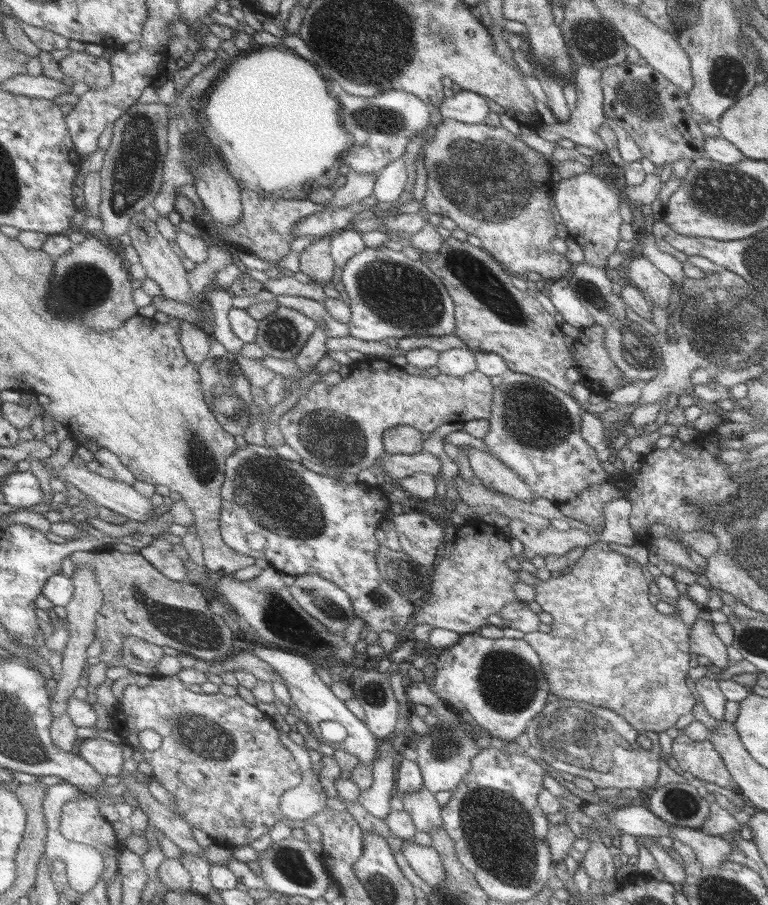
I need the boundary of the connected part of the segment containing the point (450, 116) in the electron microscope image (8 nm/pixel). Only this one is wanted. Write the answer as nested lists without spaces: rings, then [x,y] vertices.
[[[465,89],[453,97],[448,97],[439,107],[443,122],[459,120],[468,124],[480,124],[487,122],[490,112],[488,102],[483,96]]]

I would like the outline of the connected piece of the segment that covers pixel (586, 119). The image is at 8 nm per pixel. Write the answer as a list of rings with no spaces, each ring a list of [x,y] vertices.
[[[576,66],[574,77],[576,79],[577,101],[575,109],[571,110],[571,115],[567,121],[558,121],[555,124],[544,124],[537,130],[537,135],[548,142],[559,140],[570,140],[576,145],[585,146],[596,153],[602,154],[608,152],[604,142],[600,140],[599,128],[605,124],[605,114],[603,111],[603,90],[601,89],[601,72],[602,70],[593,66]]]

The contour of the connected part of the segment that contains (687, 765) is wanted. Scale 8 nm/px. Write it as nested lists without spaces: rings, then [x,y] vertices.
[[[685,734],[673,740],[672,756],[683,773],[692,779],[699,779],[721,787],[721,791],[736,791],[736,782],[726,771],[719,752],[710,740],[692,741]]]

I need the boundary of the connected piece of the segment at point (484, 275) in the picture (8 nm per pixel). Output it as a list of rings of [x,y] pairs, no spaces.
[[[450,238],[444,246],[435,253],[424,253],[421,257],[437,276],[442,278],[444,284],[450,290],[453,300],[457,305],[458,328],[456,335],[463,338],[469,348],[475,353],[498,353],[509,364],[509,370],[515,373],[538,377],[545,383],[552,385],[562,393],[572,394],[572,384],[567,382],[566,370],[573,364],[572,355],[566,347],[564,333],[554,315],[548,313],[538,302],[537,298],[520,292],[512,286],[512,276],[506,272],[503,266],[488,251],[480,250],[469,241],[460,241]]]

